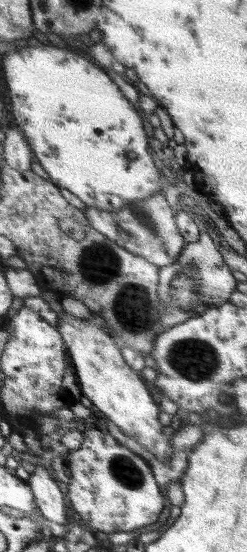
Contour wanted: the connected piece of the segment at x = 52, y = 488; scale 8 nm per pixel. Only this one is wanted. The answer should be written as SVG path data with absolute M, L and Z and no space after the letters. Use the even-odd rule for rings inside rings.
M37 465L28 479L31 490L34 490L35 504L47 523L69 524L71 518L67 516L65 498L59 481L54 479L47 469Z

